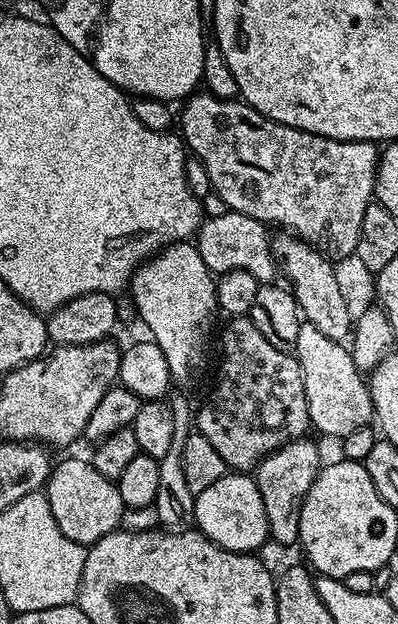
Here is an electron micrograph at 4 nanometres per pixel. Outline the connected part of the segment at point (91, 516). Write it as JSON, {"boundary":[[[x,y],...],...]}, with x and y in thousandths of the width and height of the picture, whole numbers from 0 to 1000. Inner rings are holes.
{"boundary":[[[219,734],[143,740],[121,764],[116,792],[126,803],[126,822],[136,822],[136,835],[146,835],[146,848],[156,848],[156,854],[188,870],[229,873],[294,849],[317,817],[289,772],[246,758]]]}

